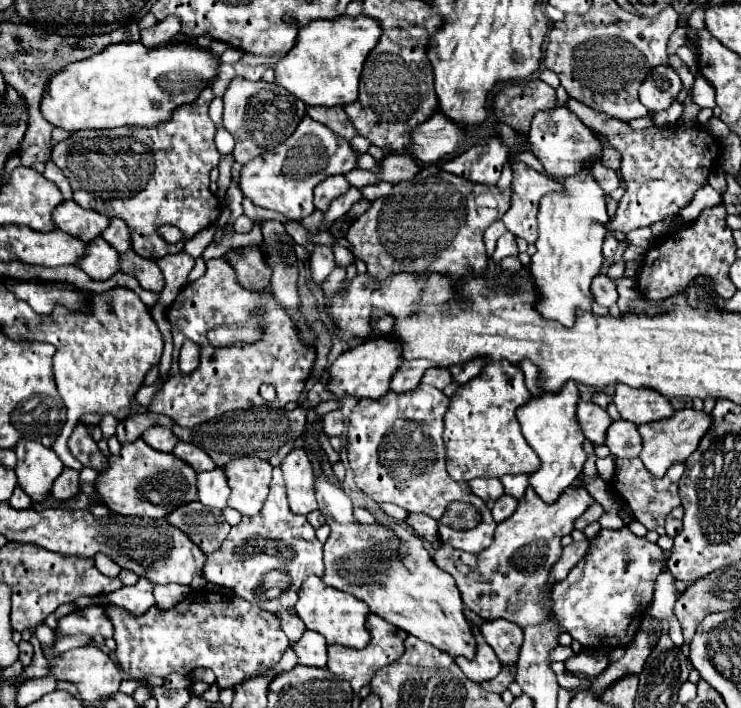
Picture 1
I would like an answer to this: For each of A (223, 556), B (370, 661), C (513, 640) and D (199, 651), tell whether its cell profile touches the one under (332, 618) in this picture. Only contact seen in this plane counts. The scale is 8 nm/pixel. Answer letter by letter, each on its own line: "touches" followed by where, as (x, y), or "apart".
A: touches (302, 584)
B: touches (356, 648)
C: apart
D: apart

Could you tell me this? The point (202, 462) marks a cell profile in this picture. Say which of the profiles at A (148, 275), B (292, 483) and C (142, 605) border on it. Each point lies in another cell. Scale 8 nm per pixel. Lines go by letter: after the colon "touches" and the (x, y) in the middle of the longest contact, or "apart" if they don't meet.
A: apart
B: apart
C: apart

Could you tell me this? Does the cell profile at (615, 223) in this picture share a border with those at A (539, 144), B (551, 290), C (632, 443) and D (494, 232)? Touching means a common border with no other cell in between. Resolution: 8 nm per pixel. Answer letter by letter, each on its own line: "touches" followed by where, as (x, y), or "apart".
A: touches (582, 120)
B: touches (606, 222)
C: apart
D: apart

